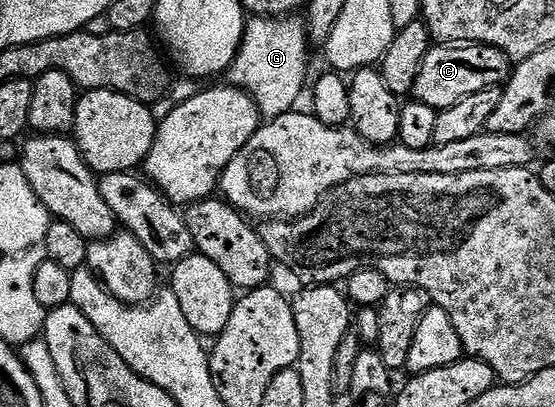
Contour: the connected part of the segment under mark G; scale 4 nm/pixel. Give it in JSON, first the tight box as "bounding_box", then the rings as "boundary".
{"bounding_box":[225,17,309,119],"boundary":[[[251,17],[243,30],[243,43],[225,73],[230,86],[240,87],[253,97],[260,116],[275,119],[296,106],[307,83],[309,40],[304,20],[299,17]]]}

